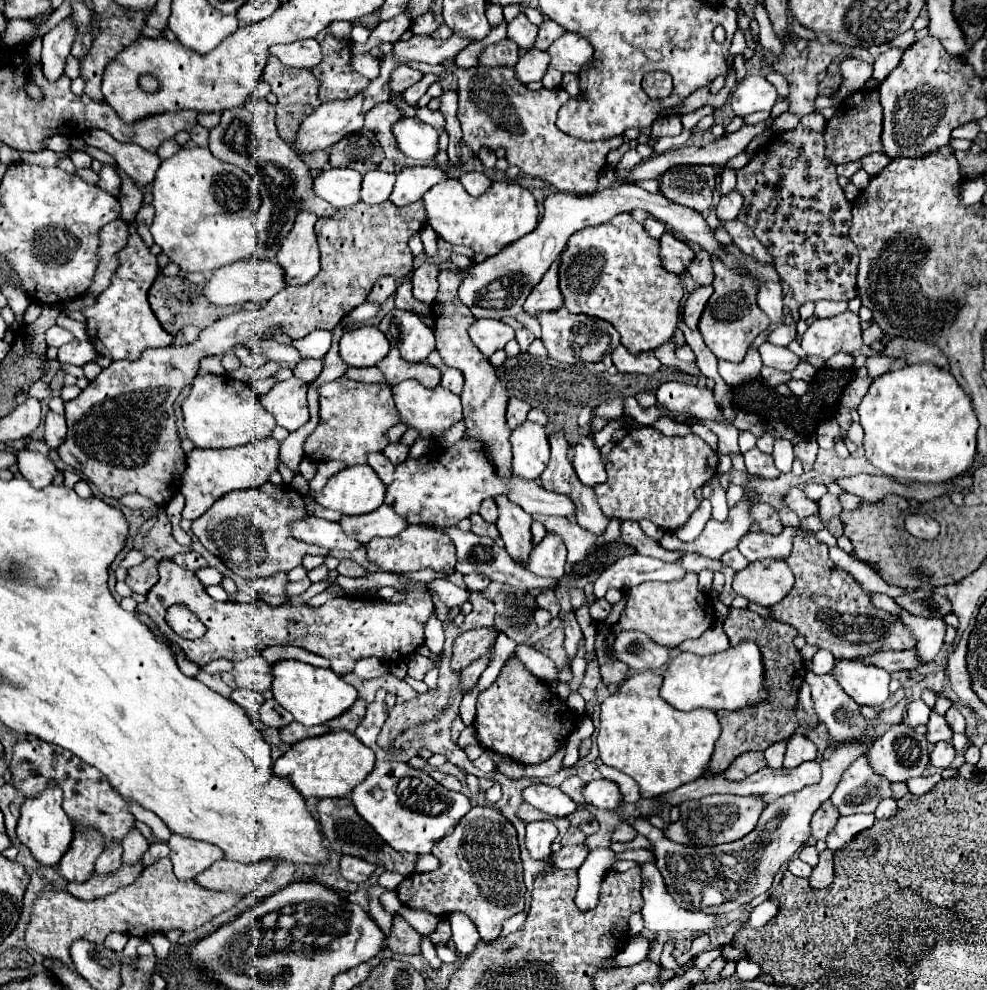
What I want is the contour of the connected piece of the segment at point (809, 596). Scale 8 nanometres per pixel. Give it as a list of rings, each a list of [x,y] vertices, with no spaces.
[[[813,535],[795,537],[787,565],[795,573],[795,587],[771,609],[771,613],[777,621],[793,625],[799,635],[807,637],[807,643],[829,649],[837,659],[857,659],[877,651],[903,651],[915,647],[915,637],[903,627],[903,621],[897,615],[875,609],[871,593],[863,591],[845,569],[837,567],[829,559],[827,545],[819,543]]]

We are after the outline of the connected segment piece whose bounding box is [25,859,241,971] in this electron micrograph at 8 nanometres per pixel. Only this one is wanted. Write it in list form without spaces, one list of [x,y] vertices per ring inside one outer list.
[[[161,859],[151,867],[143,869],[133,885],[123,887],[111,895],[99,897],[95,901],[79,901],[67,891],[45,889],[35,901],[31,923],[27,927],[25,943],[29,949],[41,953],[47,959],[57,959],[71,971],[75,971],[69,955],[69,947],[75,939],[87,939],[91,943],[103,943],[113,931],[129,933],[137,937],[149,937],[151,933],[167,933],[171,929],[195,931],[203,923],[211,921],[219,913],[231,909],[241,895],[207,891],[195,881],[175,879],[169,859]]]

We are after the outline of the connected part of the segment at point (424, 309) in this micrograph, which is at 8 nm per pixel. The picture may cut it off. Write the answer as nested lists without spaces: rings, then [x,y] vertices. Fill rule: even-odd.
[[[409,281],[399,283],[399,287],[393,293],[393,299],[395,299],[395,307],[399,307],[399,309],[415,309],[423,315],[427,315],[431,311],[429,305],[423,305],[419,301],[415,301],[415,297],[411,295],[411,283]]]

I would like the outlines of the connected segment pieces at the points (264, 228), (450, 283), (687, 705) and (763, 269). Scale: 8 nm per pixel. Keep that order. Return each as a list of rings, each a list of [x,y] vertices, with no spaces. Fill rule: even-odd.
[[[249,99],[243,107],[223,111],[219,127],[209,131],[209,149],[217,159],[241,167],[259,183],[261,207],[255,211],[253,221],[257,231],[255,259],[275,259],[279,243],[291,231],[299,209],[311,209],[319,217],[335,215],[337,209],[313,193],[307,165],[279,137],[275,129],[275,107],[267,99]]]
[[[469,267],[465,269],[441,269],[439,273],[439,295],[433,301],[433,319],[435,319],[435,337],[437,337],[437,351],[441,355],[441,359],[445,361],[447,367],[455,367],[463,373],[465,377],[465,389],[461,393],[461,401],[463,401],[463,417],[467,423],[467,437],[479,439],[485,445],[487,455],[491,457],[491,461],[497,465],[499,475],[509,477],[511,475],[511,443],[509,443],[509,433],[511,429],[505,423],[505,409],[507,409],[507,385],[501,383],[501,379],[497,377],[493,365],[489,363],[487,357],[483,357],[483,353],[471,343],[467,329],[471,327],[471,323],[475,323],[475,317],[471,315],[471,311],[467,311],[467,307],[459,301],[457,297],[457,289],[461,285],[463,275],[467,275]]]
[[[743,641],[737,647],[705,657],[679,653],[669,661],[669,669],[665,669],[661,697],[679,711],[693,711],[699,707],[711,711],[741,711],[743,707],[759,705],[769,699],[761,651],[753,641]]]
[[[729,245],[727,251],[741,257],[747,271],[751,271],[751,273],[735,273],[735,271],[727,269],[721,261],[713,259],[713,269],[715,269],[713,289],[715,289],[715,293],[711,295],[707,309],[701,315],[699,331],[705,339],[705,345],[715,353],[717,359],[739,363],[739,361],[743,361],[743,357],[745,357],[749,345],[755,341],[755,337],[759,333],[763,333],[765,329],[769,329],[769,325],[771,325],[767,315],[757,307],[757,285],[759,285],[759,281],[779,281],[779,277],[777,277],[775,267],[757,263],[755,259],[743,255],[735,245]],[[719,307],[725,307],[727,313],[719,315]]]

